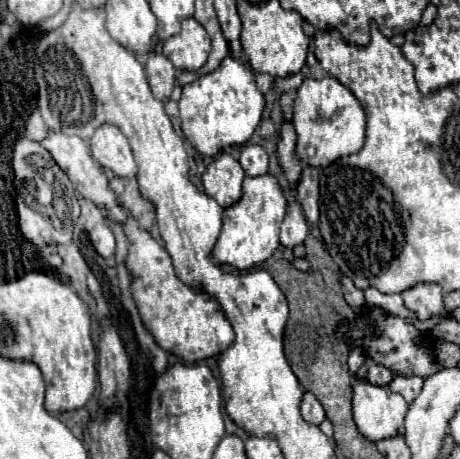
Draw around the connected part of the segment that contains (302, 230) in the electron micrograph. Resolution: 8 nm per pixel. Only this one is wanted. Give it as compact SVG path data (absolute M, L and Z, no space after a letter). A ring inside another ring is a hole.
M288 206L288 214L282 222L282 232L280 232L280 242L286 248L294 248L306 240L310 232L310 226L302 214L300 206Z

